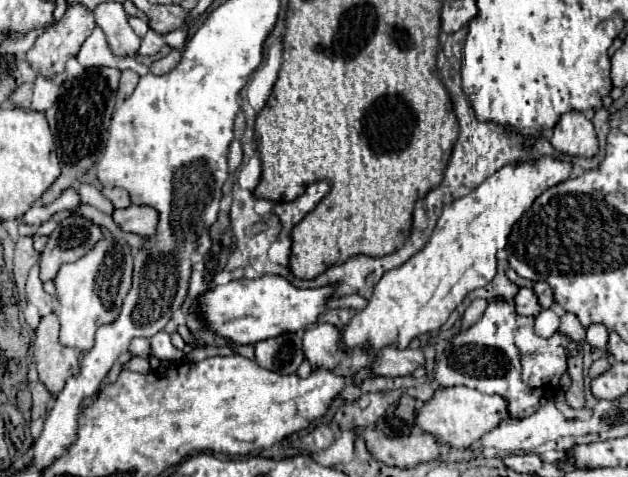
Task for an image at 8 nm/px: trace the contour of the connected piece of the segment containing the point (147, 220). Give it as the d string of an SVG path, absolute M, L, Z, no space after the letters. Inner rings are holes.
M130 205L126 209L114 209L114 223L126 233L138 233L142 237L150 237L158 223L158 213L144 205Z

